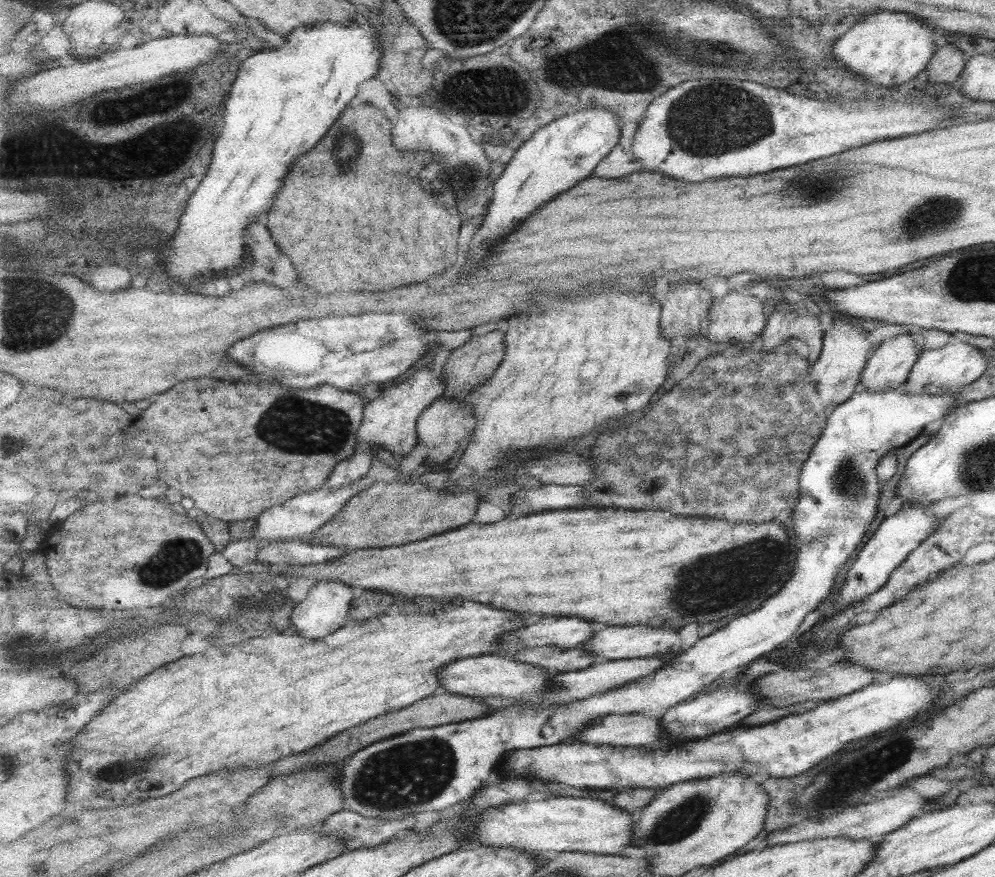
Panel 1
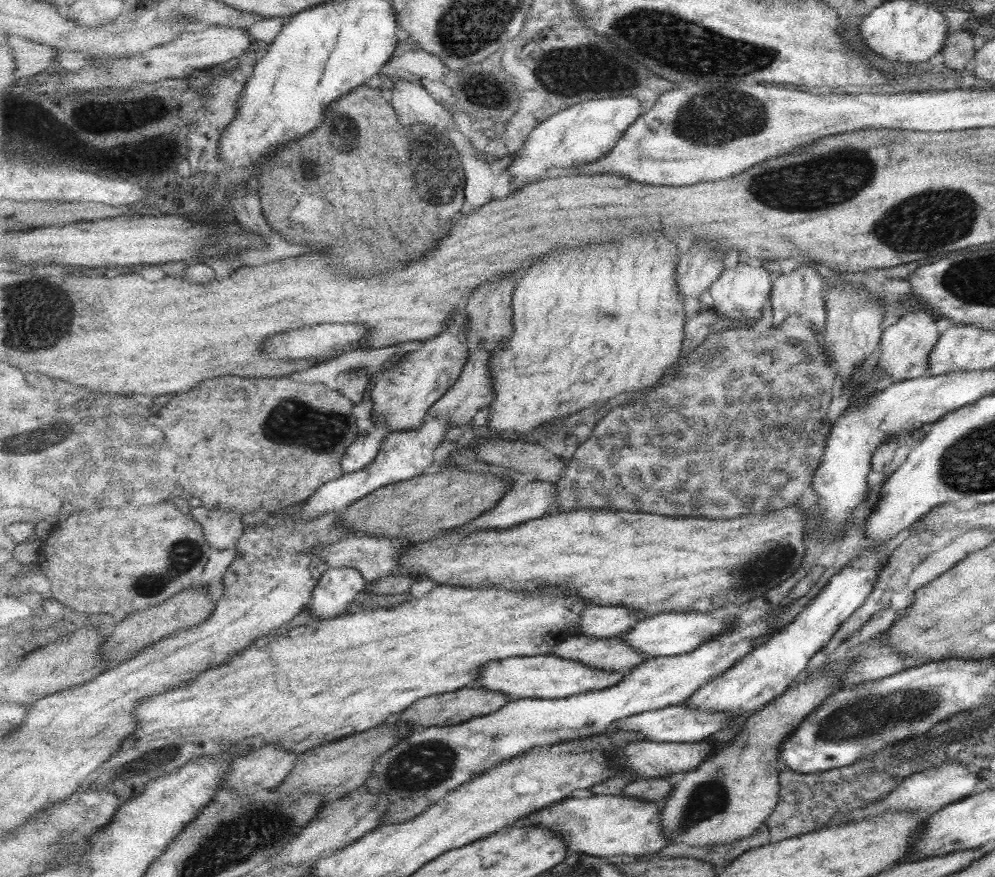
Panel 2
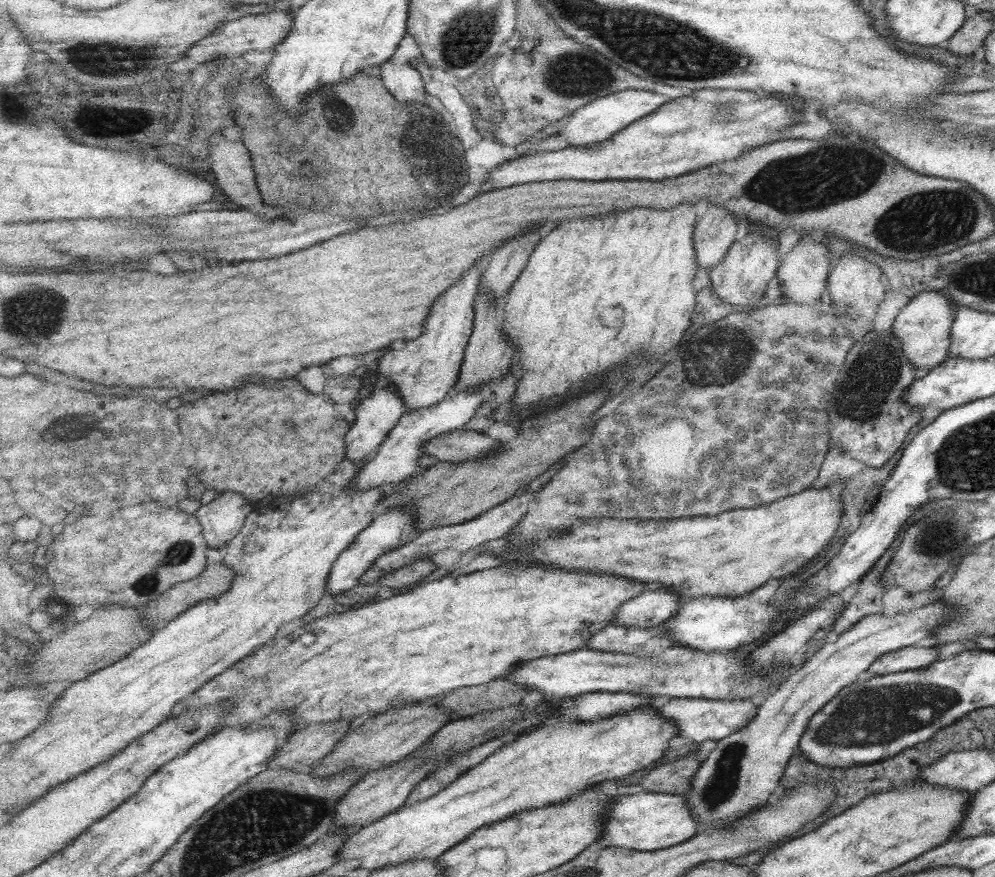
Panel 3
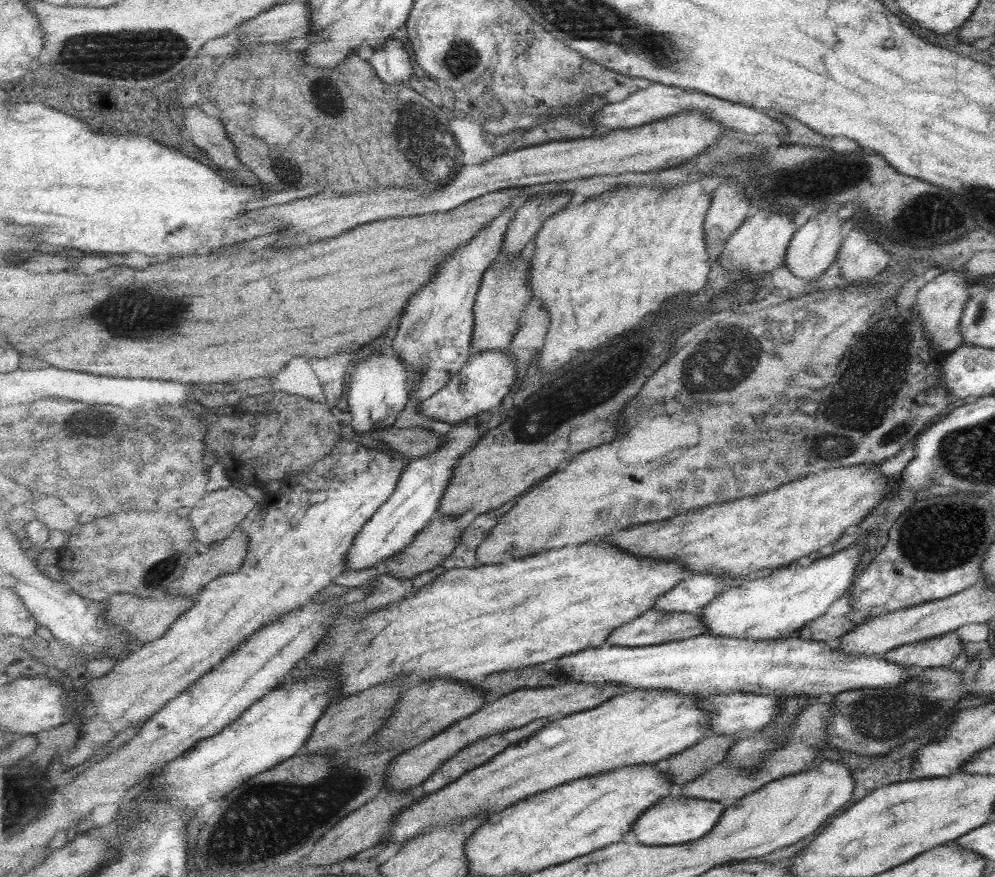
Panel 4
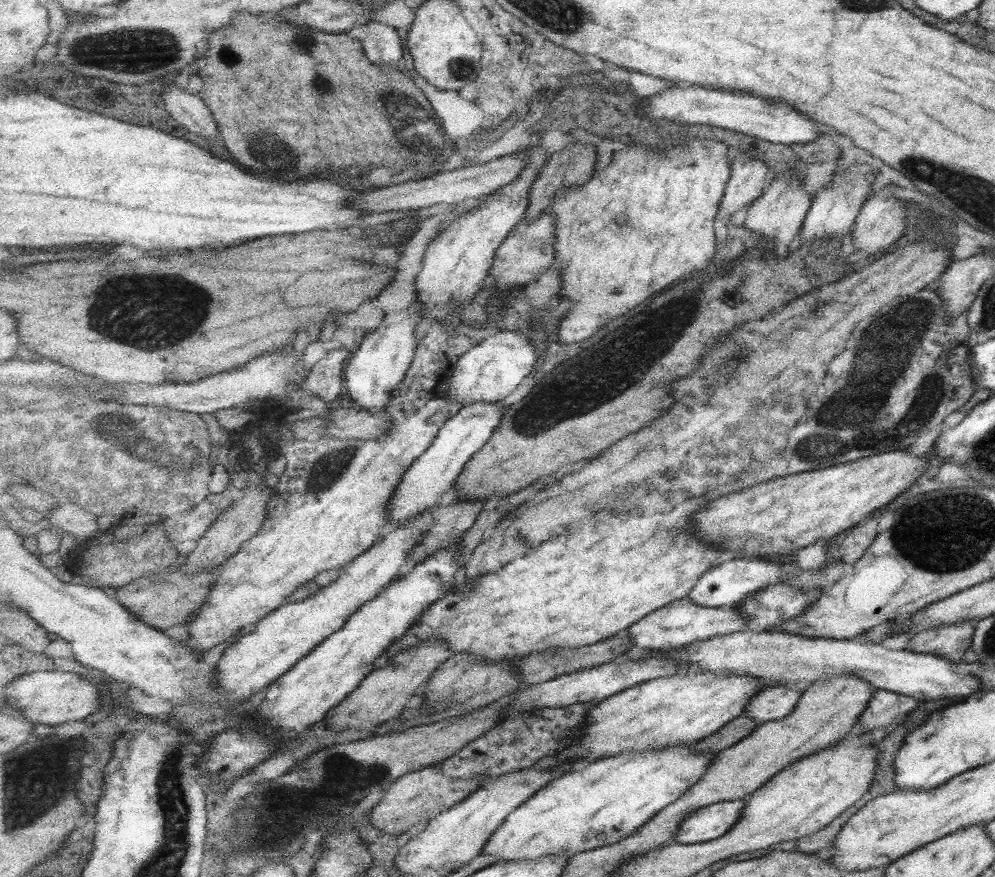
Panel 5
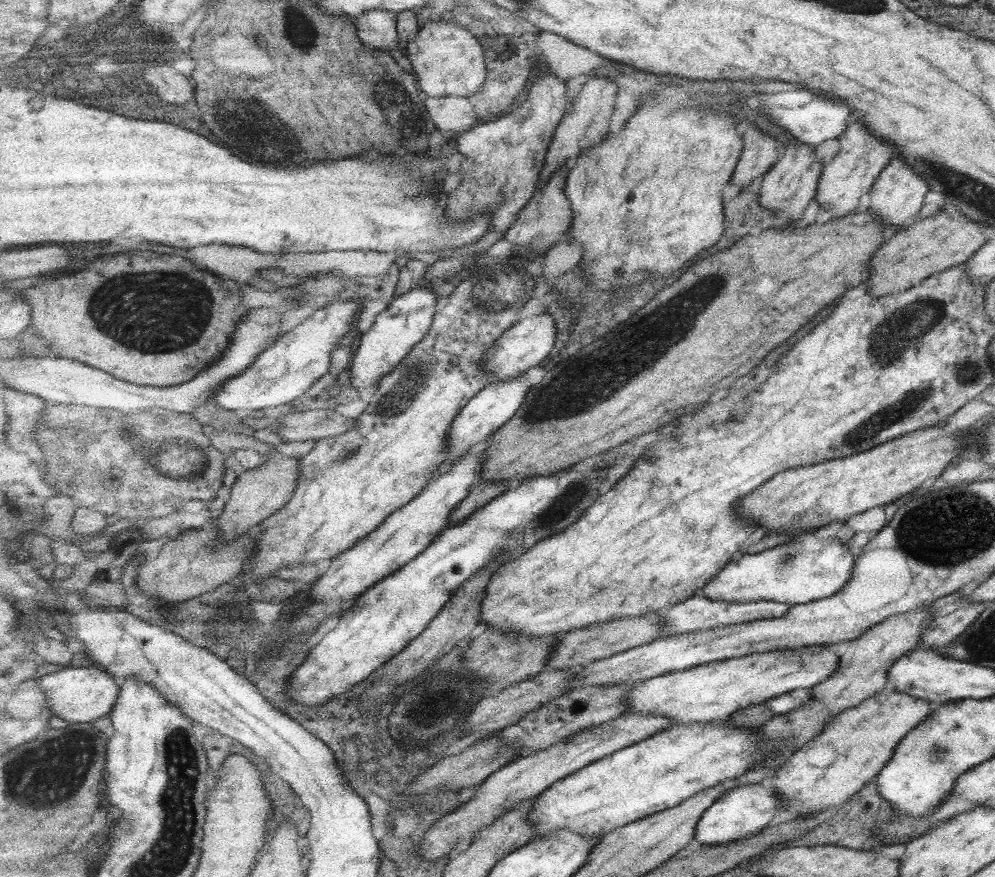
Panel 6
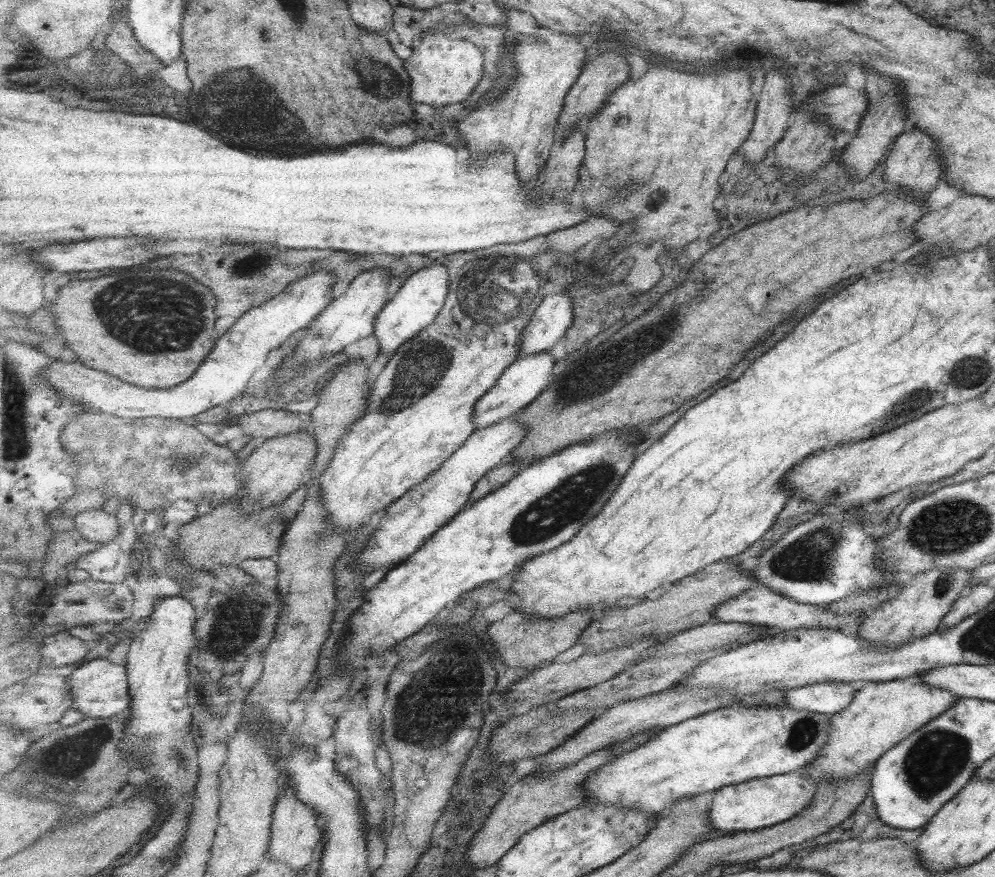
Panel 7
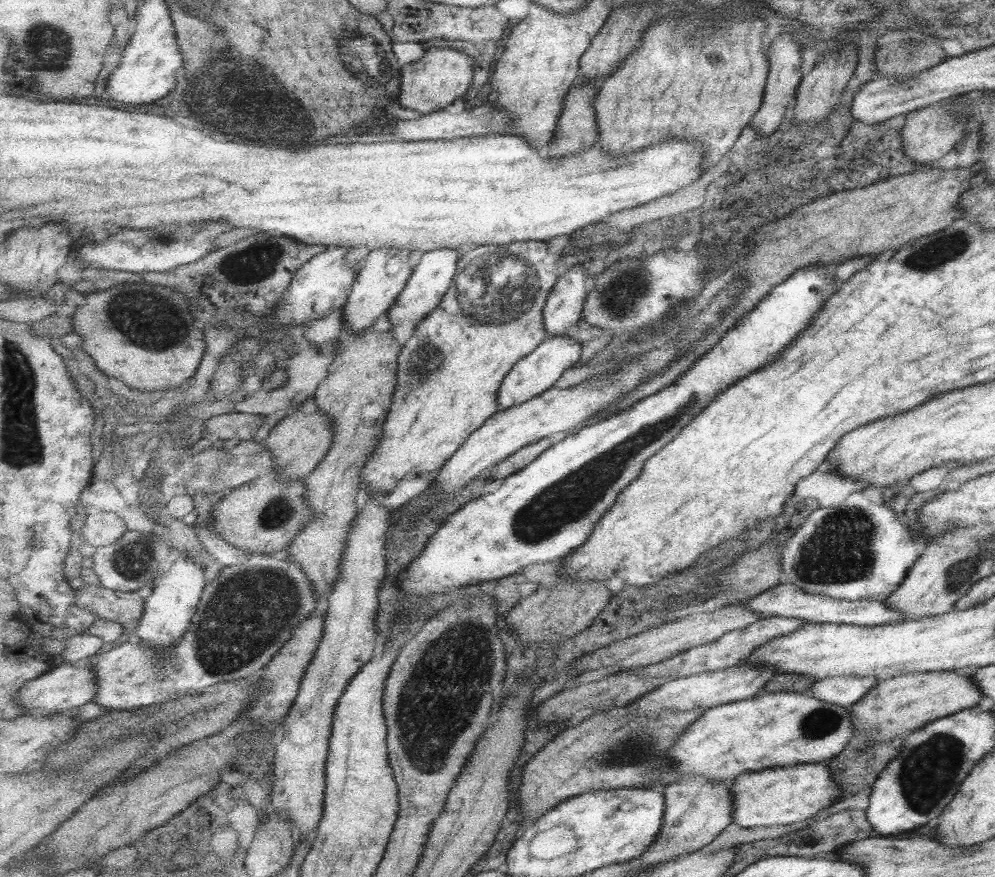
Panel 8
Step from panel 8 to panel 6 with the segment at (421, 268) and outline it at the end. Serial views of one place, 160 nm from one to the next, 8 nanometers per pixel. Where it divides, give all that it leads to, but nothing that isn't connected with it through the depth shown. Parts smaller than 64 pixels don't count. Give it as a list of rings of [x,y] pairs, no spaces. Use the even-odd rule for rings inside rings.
[[[426,286],[415,287],[393,299],[388,307],[378,314],[374,325],[361,335],[357,355],[350,367],[352,386],[357,391],[369,388],[371,384],[378,388],[379,380],[393,372],[401,361],[405,361],[407,355],[428,335],[434,324],[435,313],[441,306],[442,301],[437,301],[437,294]]]

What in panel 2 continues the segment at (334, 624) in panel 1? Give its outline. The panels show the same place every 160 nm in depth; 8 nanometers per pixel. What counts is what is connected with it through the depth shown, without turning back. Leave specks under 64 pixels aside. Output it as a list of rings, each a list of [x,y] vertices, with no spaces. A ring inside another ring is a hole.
[[[331,568],[319,579],[313,602],[307,608],[315,620],[333,619],[347,614],[354,609],[354,602],[365,586],[366,581],[357,569]]]

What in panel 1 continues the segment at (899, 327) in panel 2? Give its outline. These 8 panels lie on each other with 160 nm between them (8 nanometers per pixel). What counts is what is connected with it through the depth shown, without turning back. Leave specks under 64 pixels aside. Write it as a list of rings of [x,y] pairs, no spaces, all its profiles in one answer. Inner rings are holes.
[[[907,331],[883,339],[866,360],[858,382],[867,392],[901,388],[919,354]]]

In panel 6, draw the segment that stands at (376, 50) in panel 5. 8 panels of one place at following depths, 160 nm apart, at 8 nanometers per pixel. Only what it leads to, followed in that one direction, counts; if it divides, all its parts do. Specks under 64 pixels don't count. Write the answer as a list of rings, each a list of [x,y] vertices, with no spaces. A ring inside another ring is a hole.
[[[383,9],[370,10],[369,12],[366,12],[365,14],[362,14],[361,17],[357,18],[355,20],[355,23],[356,23],[356,26],[358,27],[358,37],[361,38],[361,41],[367,47],[380,48],[381,50],[387,50],[387,51],[391,52],[391,50],[398,47],[398,45],[399,45],[399,40],[398,39],[399,38],[404,38],[404,37],[399,37],[399,34],[397,34],[397,32],[398,32],[398,22],[397,22],[396,18],[393,18],[393,16],[391,16],[391,11],[389,11],[389,10],[383,10]]]

